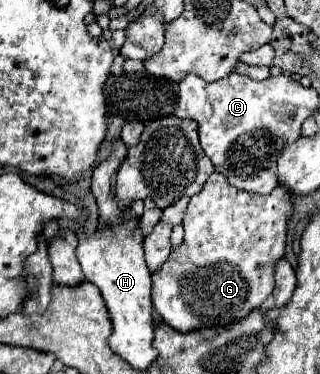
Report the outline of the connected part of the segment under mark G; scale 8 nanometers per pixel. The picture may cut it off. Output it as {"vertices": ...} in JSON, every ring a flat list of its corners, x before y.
{"vertices":[[214,172,200,194,190,198,184,214,184,242,174,250,158,274,152,274,152,302,160,318,178,332,228,326,258,310,274,288,274,264,284,256,292,198,276,186,268,196,234,190,224,174]]}

